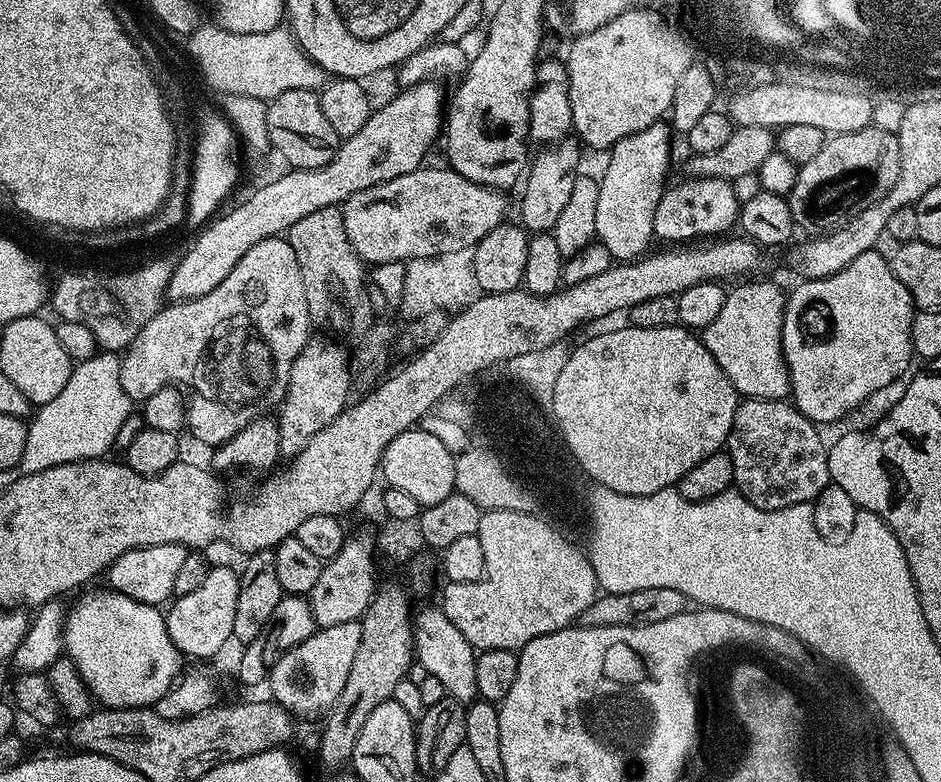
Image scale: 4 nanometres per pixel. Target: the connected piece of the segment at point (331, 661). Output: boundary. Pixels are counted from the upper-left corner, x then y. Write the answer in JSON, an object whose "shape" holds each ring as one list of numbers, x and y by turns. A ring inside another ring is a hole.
{"shape":[[360,620,342,622,342,626,317,627,316,633,306,638,306,642,298,642,298,646,276,657,276,664,269,671,266,681,266,688,272,691,271,699,296,718,319,717,327,713,334,702,338,702,338,694,342,694,346,678,350,678,350,666,354,666,354,654,358,654,361,642]]}

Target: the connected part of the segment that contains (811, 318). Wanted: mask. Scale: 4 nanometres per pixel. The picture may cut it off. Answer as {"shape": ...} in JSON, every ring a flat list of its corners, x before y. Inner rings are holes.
{"shape":[[880,250,858,254,858,258,854,258,854,262,850,262,850,266,846,266,838,274,827,276,821,280,804,280,800,282,800,285,793,292,789,291,787,293,784,301,784,321,782,322,782,350,784,351,784,361,788,364,788,373,790,374,791,403,795,404,798,411,807,420,812,421,817,426,825,426,824,424,832,424,835,420,840,420,843,416,850,415,859,404,866,403,875,392,880,392,883,388,890,387,907,370,908,363,914,360,912,339,910,338,913,311,914,305,910,290,906,290,906,286,902,286,902,282,898,282,889,257,887,255,883,256]]}

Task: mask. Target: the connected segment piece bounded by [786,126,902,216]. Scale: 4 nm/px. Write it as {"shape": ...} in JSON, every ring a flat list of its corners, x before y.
{"shape":[[869,126,833,135,826,140,822,150,814,158,799,165,794,190,786,197,792,216,804,216,804,200,808,200,808,192,812,192,812,188,820,184,820,180,828,180,828,176,836,176,836,172,848,172,848,168,872,168,872,172,876,172,876,192,872,192,872,201,878,202,880,192,884,192,884,188,892,188,894,182,898,182,898,170,901,166,900,137,895,132]]}

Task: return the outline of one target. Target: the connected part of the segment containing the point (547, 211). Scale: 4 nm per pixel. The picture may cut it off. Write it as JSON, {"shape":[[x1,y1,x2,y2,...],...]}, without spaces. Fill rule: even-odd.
{"shape":[[565,138,550,143,542,152,534,156,526,172,526,183,523,185,524,197,520,200,519,223,529,233,548,234,555,229,562,210,566,210,566,202,570,202,570,194,576,185,576,178,581,171,580,152,582,145,579,139]]}

